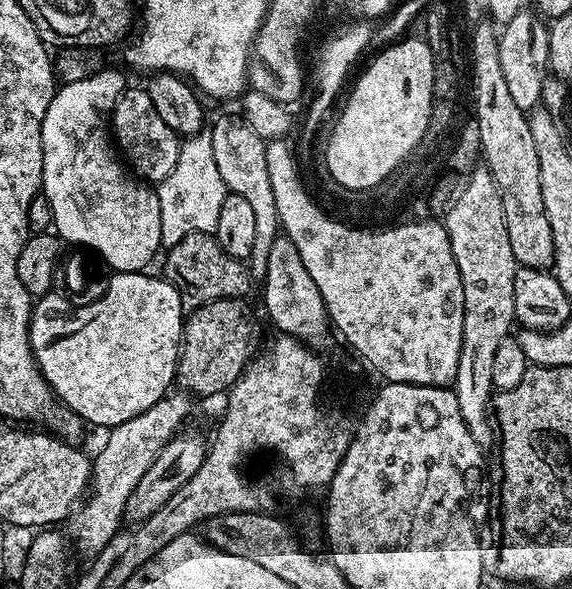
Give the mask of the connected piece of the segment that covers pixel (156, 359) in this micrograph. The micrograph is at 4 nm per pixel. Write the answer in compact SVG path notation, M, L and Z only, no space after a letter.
M144 271L140 272L118 272L110 275L109 285L104 294L95 302L82 304L80 306L71 306L69 301L61 294L50 294L40 297L34 303L33 314L29 318L29 341L33 347L33 356L37 360L39 370L43 378L51 386L53 395L61 401L65 407L71 409L76 416L80 416L86 425L98 424L102 430L108 430L143 414L151 406L158 404L164 396L174 387L175 377L177 375L177 355L181 349L181 325L183 323L183 309L179 290L171 286L168 280L157 276L145 276Z

